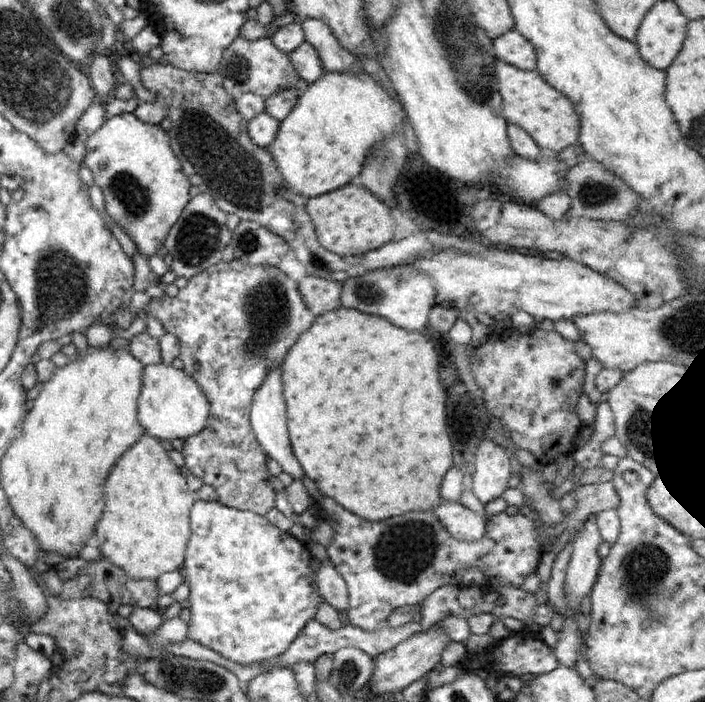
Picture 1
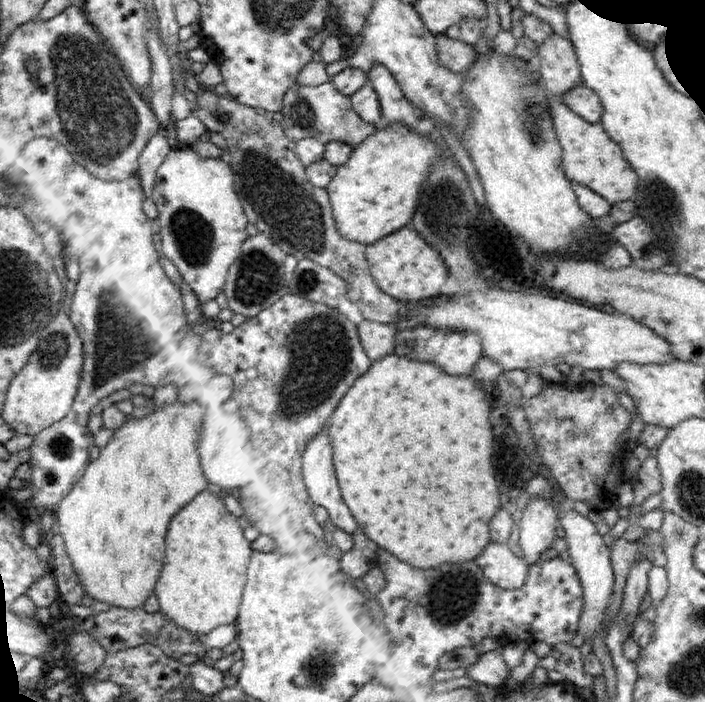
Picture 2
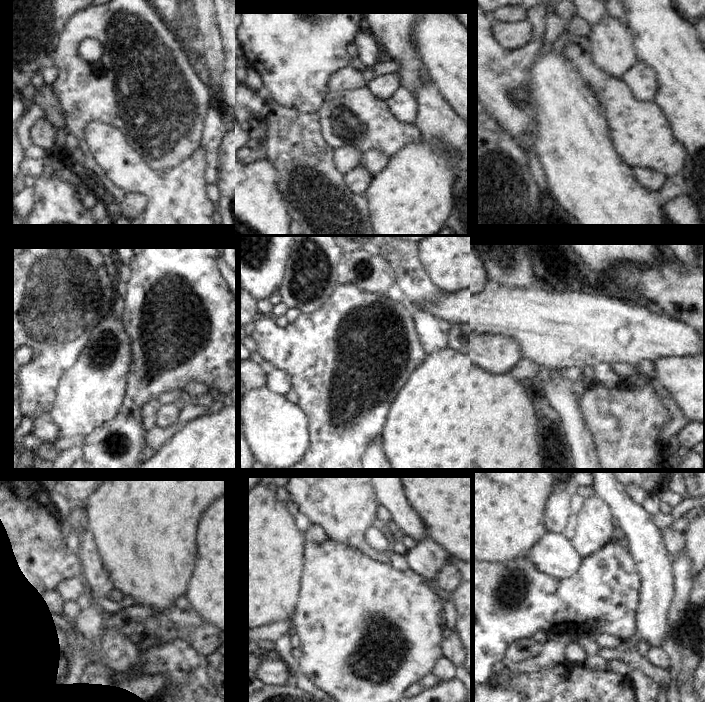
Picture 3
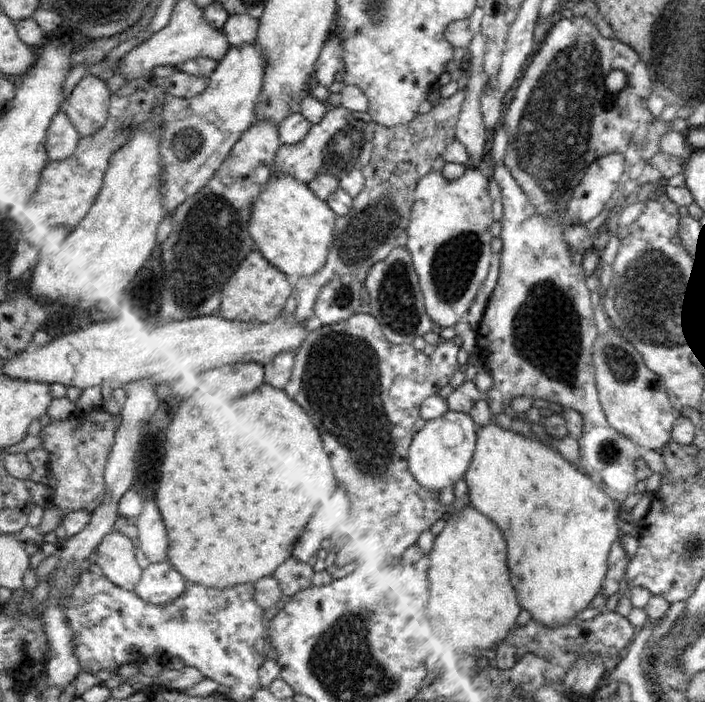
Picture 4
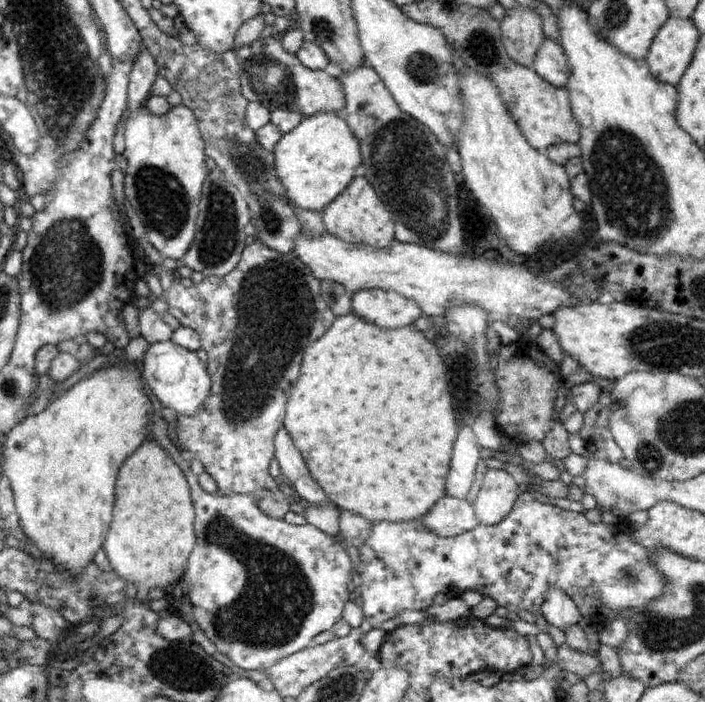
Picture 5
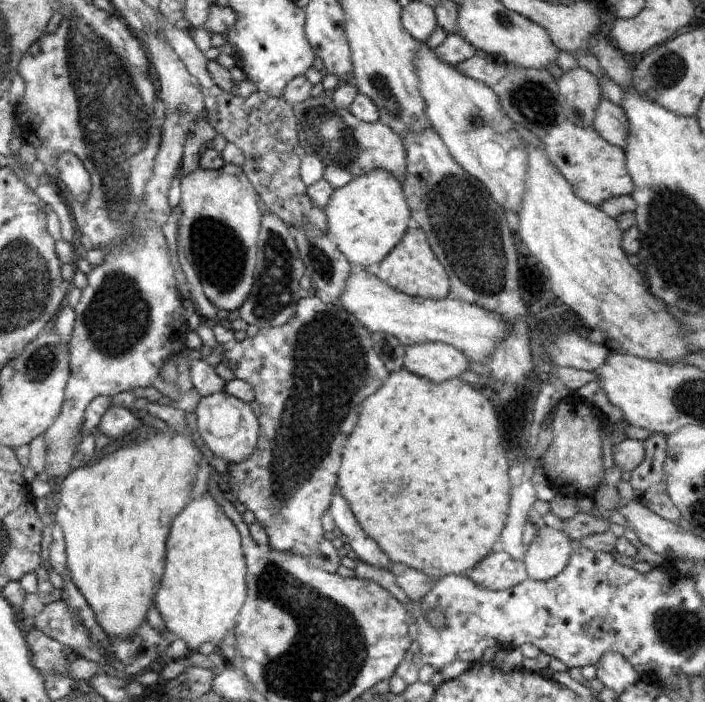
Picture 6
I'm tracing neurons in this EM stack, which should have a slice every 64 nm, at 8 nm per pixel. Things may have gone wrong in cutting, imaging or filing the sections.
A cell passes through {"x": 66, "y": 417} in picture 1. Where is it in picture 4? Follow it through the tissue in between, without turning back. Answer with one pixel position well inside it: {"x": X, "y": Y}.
{"x": 557, "y": 528}

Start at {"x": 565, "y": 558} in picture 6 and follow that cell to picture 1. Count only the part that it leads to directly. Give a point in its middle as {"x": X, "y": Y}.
{"x": 493, "y": 467}

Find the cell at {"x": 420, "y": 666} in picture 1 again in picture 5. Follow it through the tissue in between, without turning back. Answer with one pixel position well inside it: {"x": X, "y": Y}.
{"x": 383, "y": 694}

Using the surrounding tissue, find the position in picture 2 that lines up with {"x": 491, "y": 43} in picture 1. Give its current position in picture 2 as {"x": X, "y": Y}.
{"x": 554, "y": 94}

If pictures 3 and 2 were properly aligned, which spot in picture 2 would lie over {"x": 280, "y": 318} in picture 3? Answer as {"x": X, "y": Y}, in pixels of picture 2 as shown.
{"x": 228, "y": 324}

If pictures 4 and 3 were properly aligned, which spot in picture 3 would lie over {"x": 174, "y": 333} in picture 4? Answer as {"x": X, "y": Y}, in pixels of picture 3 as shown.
{"x": 529, "y": 302}

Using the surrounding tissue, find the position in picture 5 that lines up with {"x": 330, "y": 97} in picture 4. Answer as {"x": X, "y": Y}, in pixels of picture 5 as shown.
{"x": 277, "y": 26}

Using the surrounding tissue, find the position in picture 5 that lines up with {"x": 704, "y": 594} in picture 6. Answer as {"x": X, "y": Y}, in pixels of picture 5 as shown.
{"x": 653, "y": 539}

